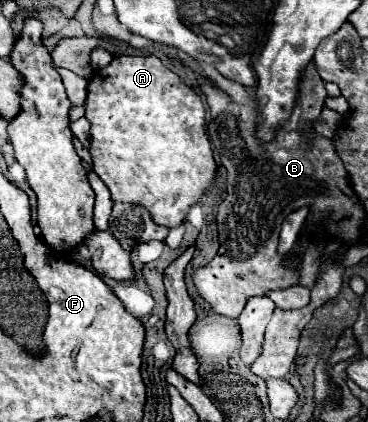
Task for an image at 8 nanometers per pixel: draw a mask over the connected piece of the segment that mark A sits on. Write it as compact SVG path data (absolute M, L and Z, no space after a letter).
M117 54L111 64L107 68L101 68L101 70L95 70L93 72L93 78L89 80L89 86L87 86L87 100L85 100L85 108L87 108L87 120L91 122L91 148L89 148L89 154L91 154L91 160L93 160L93 168L95 168L95 174L105 182L105 186L109 188L111 192L111 198L113 202L129 202L129 204L135 204L135 206L141 206L149 212L151 220L161 224L161 226L167 226L167 228L175 228L175 226L181 226L187 218L187 212L191 206L195 206L203 194L207 192L209 186L215 184L215 174L217 174L217 166L215 166L215 158L213 158L213 150L211 150L211 144L209 144L209 136L207 136L207 128L205 128L205 106L199 98L199 94L195 90L191 90L173 70L169 70L163 60L159 60L157 56L129 56L129 54Z

